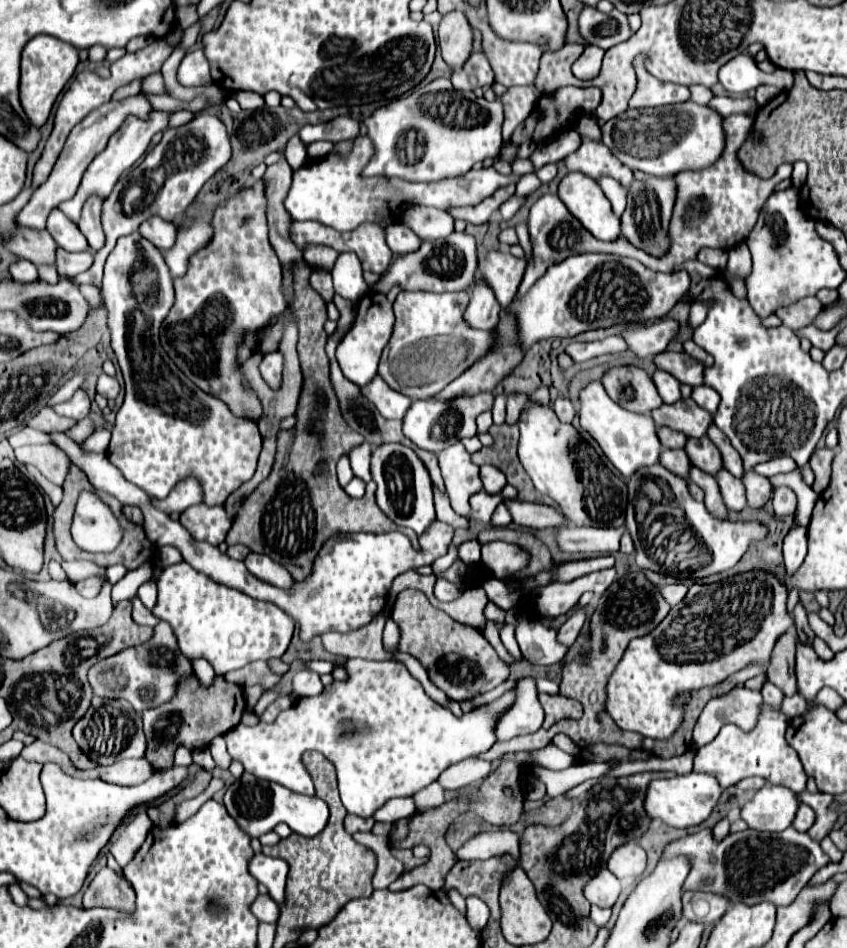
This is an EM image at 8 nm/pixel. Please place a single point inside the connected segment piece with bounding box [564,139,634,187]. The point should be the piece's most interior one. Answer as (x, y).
(596, 160)

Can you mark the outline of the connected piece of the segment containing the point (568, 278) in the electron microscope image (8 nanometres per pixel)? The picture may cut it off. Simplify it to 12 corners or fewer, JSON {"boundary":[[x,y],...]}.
{"boundary":[[584,253],[506,311],[520,347],[662,319],[690,277]]}

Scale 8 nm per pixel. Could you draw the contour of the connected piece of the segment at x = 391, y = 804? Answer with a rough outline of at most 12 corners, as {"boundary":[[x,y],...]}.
{"boundary":[[412,799],[386,801],[372,819],[392,823],[416,813]]}

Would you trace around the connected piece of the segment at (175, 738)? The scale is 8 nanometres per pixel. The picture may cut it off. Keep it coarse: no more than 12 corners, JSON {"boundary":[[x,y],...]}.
{"boundary":[[184,677],[172,701],[142,713],[148,761],[208,747],[240,723],[238,683]]}

